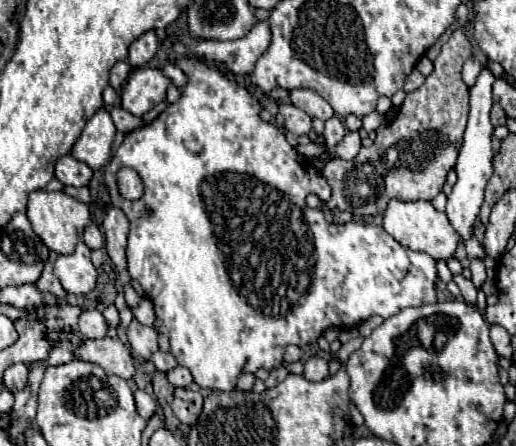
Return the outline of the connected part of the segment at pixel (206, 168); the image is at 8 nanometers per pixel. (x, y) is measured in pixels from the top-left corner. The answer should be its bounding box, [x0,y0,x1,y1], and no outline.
[105,57,437,391]

